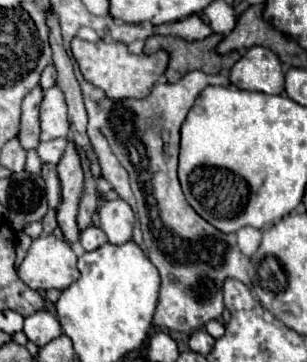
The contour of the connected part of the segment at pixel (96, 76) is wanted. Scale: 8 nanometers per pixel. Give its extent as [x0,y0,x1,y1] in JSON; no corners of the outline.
[72,38,168,100]

